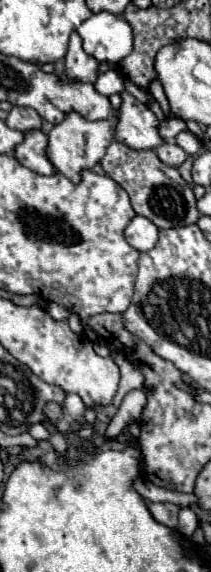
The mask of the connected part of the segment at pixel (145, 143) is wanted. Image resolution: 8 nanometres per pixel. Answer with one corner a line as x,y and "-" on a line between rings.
129,92
121,94
121,114
115,130
115,140
133,150
155,150
163,144
157,116

